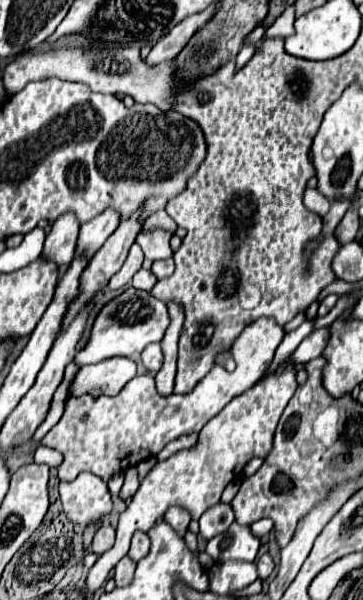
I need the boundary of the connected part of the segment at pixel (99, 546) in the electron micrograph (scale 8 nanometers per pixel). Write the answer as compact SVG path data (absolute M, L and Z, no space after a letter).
M105 523L105 525L97 531L97 535L95 535L93 545L91 545L91 551L93 551L95 555L103 555L105 551L109 551L109 549L113 547L113 543L115 543L115 529L113 529L109 523Z

